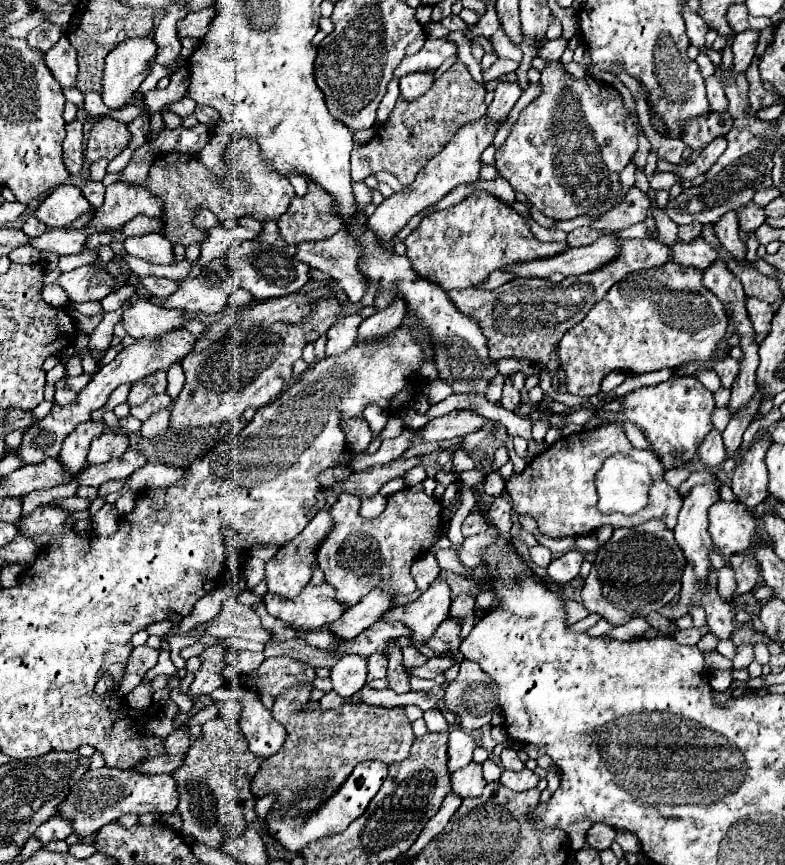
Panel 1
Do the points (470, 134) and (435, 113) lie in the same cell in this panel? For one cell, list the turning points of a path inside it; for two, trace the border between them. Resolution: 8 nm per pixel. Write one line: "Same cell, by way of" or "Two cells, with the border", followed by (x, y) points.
Two cells, with the border (405, 187), (412, 184), (419, 176), (419, 173), (426, 167), (426, 164), (446, 148), (448, 142), (452, 140), (462, 126), (484, 117)

